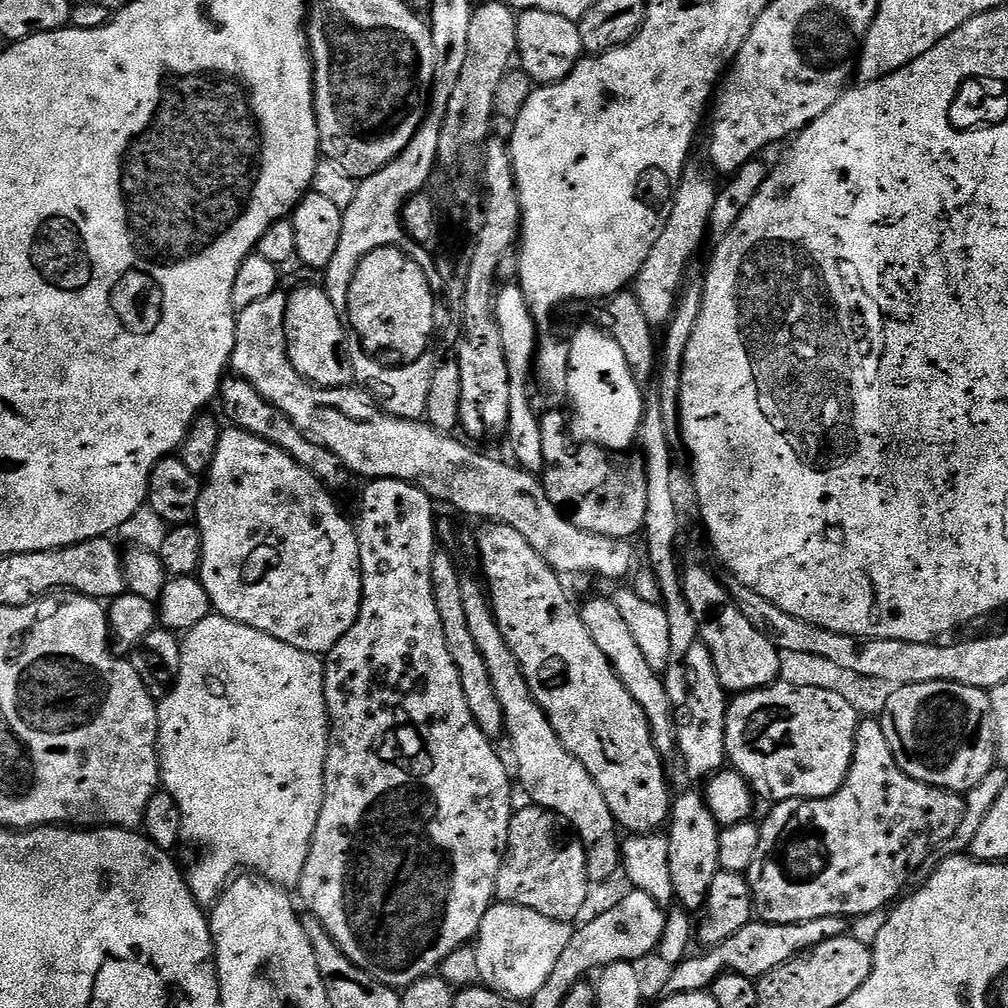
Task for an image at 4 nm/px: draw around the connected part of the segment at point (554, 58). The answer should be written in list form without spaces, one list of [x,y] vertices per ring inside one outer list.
[[[523,9],[517,15],[516,55],[518,64],[537,85],[556,84],[564,80],[574,70],[574,66],[585,55],[580,37],[580,25],[570,18],[562,18],[562,14],[550,14],[546,10]]]

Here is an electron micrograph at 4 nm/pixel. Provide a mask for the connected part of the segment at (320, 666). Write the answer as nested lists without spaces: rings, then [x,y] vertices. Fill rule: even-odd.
[[[213,614],[207,616],[202,622],[198,622],[198,626],[194,626],[183,637],[180,653],[182,654],[182,662],[180,669],[175,674],[172,693],[165,700],[159,701],[160,709],[160,778],[162,781],[163,791],[169,792],[174,798],[174,802],[178,802],[178,810],[182,810],[182,837],[185,841],[189,840],[200,853],[196,856],[196,861],[189,868],[186,868],[186,879],[190,890],[194,894],[194,898],[202,906],[211,906],[220,899],[221,892],[228,887],[230,881],[237,874],[247,870],[249,873],[264,876],[271,884],[278,884],[281,888],[288,890],[290,886],[299,885],[302,878],[302,870],[306,866],[306,858],[310,854],[310,846],[314,838],[314,826],[318,826],[318,814],[322,814],[322,798],[324,797],[324,767],[326,766],[326,754],[328,753],[328,707],[326,706],[326,698],[324,697],[324,660],[317,653],[307,652],[306,650],[298,650],[298,646],[290,646],[286,642],[278,642],[278,638],[270,638],[270,634],[262,634],[262,630],[254,630],[250,626],[242,626],[238,622],[234,622],[230,618]]]

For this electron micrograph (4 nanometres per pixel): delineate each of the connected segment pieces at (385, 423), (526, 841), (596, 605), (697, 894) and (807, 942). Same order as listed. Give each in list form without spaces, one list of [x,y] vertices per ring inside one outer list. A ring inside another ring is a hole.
[[[277,290],[270,294],[270,298],[262,298],[254,302],[254,306],[239,309],[236,318],[236,341],[232,351],[230,368],[237,376],[241,376],[268,404],[273,404],[294,426],[298,426],[306,435],[311,436],[329,448],[357,477],[368,476],[369,481],[374,480],[405,480],[418,486],[434,502],[440,500],[444,504],[453,504],[460,512],[468,516],[481,516],[481,521],[495,522],[514,526],[534,551],[550,565],[558,574],[564,572],[589,572],[592,576],[601,576],[604,580],[620,580],[632,572],[632,563],[636,560],[636,552],[627,540],[611,540],[602,534],[590,534],[569,520],[561,509],[546,494],[539,475],[525,472],[515,463],[503,464],[484,452],[475,452],[468,444],[455,440],[455,435],[440,432],[427,422],[420,420],[403,420],[396,416],[389,416],[381,407],[374,403],[371,395],[363,387],[349,386],[346,388],[319,388],[311,384],[294,366],[288,357],[288,341],[284,339],[283,329],[286,318],[286,306],[289,293]],[[272,328],[277,332],[272,336]]]
[[[527,807],[513,811],[508,848],[496,879],[495,899],[536,910],[548,919],[575,921],[575,916],[588,904],[590,888],[584,845],[579,842],[560,844],[553,813],[545,808]]]
[[[607,595],[596,596],[593,600],[588,600],[580,608],[580,617],[590,630],[590,638],[594,638],[594,646],[606,654],[606,658],[612,663],[612,669],[618,674],[618,678],[626,690],[642,706],[642,710],[648,719],[648,725],[652,731],[652,740],[656,744],[661,757],[668,758],[668,755],[677,751],[677,721],[672,721],[672,700],[668,697],[668,688],[663,684],[661,673],[654,670],[646,662],[646,657],[642,654],[641,647],[638,646],[637,639],[634,638],[633,631],[626,626],[625,619],[622,618],[621,611],[614,606],[614,602]]]
[[[686,792],[673,799],[667,835],[670,877],[679,907],[687,909],[692,914],[699,913],[707,905],[708,891],[717,872],[721,871],[718,862],[720,829],[713,812],[708,808],[707,799],[701,793],[699,795],[696,792]]]
[[[827,916],[826,918],[814,918],[806,922],[790,922],[789,924],[771,924],[765,920],[753,918],[749,924],[742,926],[742,930],[738,930],[738,934],[730,934],[730,938],[726,938],[726,942],[700,951],[701,953],[698,956],[695,956],[695,954],[689,955],[687,959],[675,965],[669,971],[672,973],[669,974],[668,981],[664,984],[663,995],[670,997],[686,994],[687,992],[708,992],[712,987],[712,983],[719,976],[723,976],[725,972],[734,972],[747,980],[759,981],[761,976],[770,974],[774,970],[778,970],[783,964],[796,960],[814,946],[822,946],[822,942],[830,942],[830,938],[849,935],[849,932],[850,920],[847,916]]]

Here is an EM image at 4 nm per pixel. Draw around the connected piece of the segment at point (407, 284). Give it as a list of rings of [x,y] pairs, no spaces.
[[[384,246],[374,249],[363,258],[347,292],[347,323],[363,346],[372,356],[388,366],[410,364],[429,351],[432,334],[435,335],[435,289],[428,282],[423,267],[409,253],[399,247]]]

